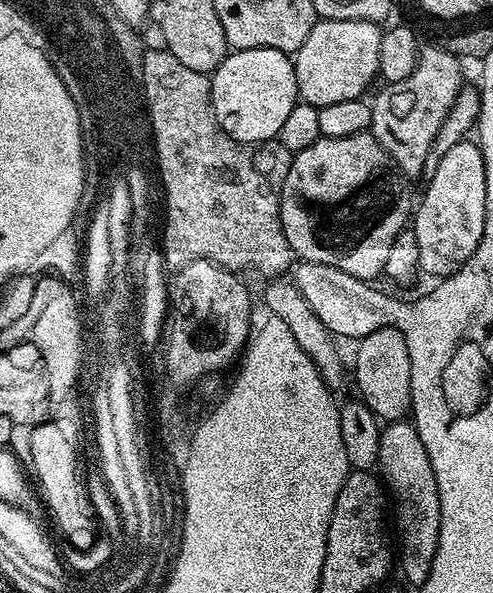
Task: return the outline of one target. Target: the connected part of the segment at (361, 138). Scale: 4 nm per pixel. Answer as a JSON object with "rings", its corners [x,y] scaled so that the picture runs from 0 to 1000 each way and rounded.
{"rings":[[[748,218],[722,221],[704,231],[653,231],[637,238],[631,245],[623,245],[623,251],[600,256],[588,266],[586,290],[574,305],[574,319],[570,320],[570,378],[574,379],[574,393],[590,413],[596,432],[604,438],[623,444],[671,447],[671,454],[696,454],[696,460],[712,460],[712,467],[728,467],[742,474],[763,472],[763,464],[767,467],[779,465],[793,411],[801,408],[801,400],[807,393],[824,388],[826,378],[834,369],[834,358],[842,349],[840,337],[830,337],[830,315],[822,309],[828,309],[824,297],[815,295],[799,282],[789,260],[781,256],[777,245],[769,245],[769,238],[757,229],[755,219]]]}

